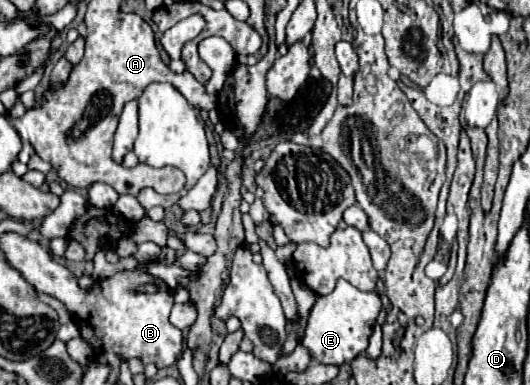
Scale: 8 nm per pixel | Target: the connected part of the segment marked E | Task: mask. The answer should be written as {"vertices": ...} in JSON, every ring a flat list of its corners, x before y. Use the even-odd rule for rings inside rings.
{"vertices":[[338,279,336,289,332,293,316,297,316,303,310,309,302,345,310,349,316,361,342,365,366,351,368,339,372,335,380,311,382,311,382,301,378,293,360,291,354,285,350,285,346,279]]}

